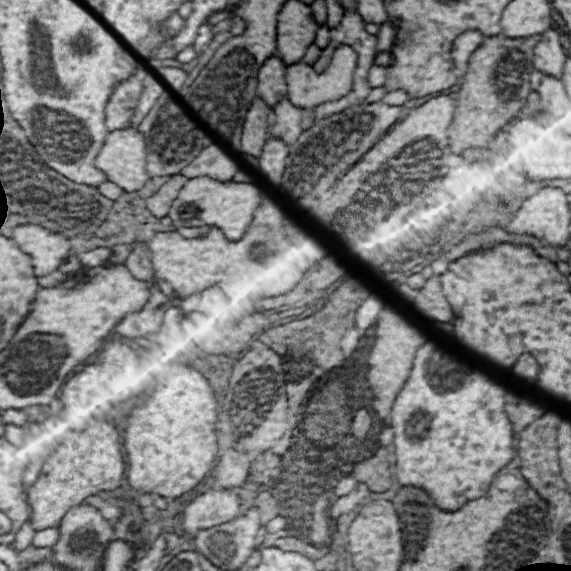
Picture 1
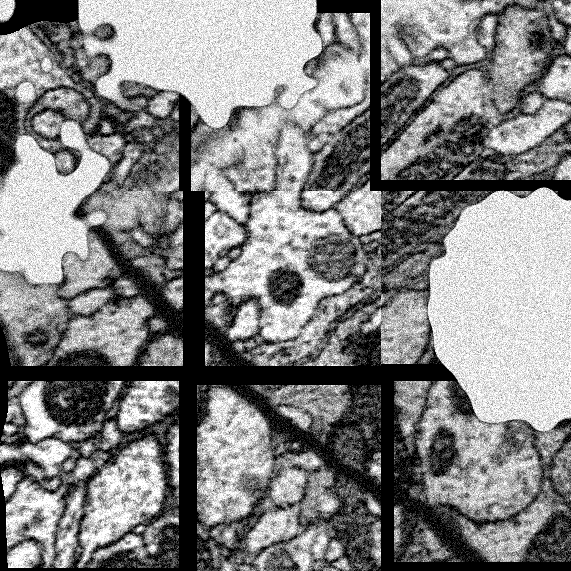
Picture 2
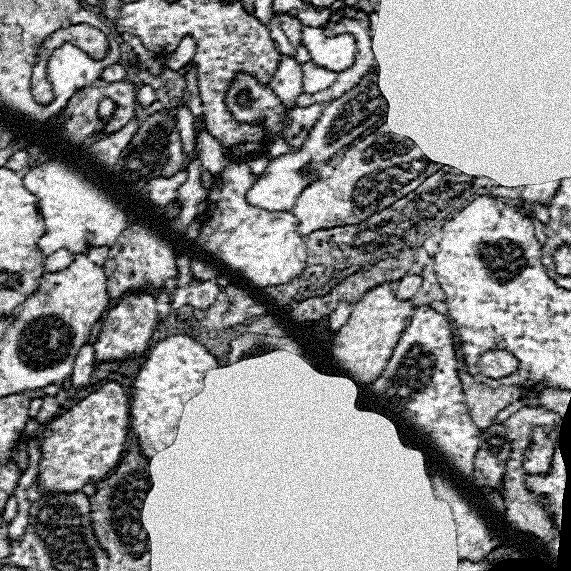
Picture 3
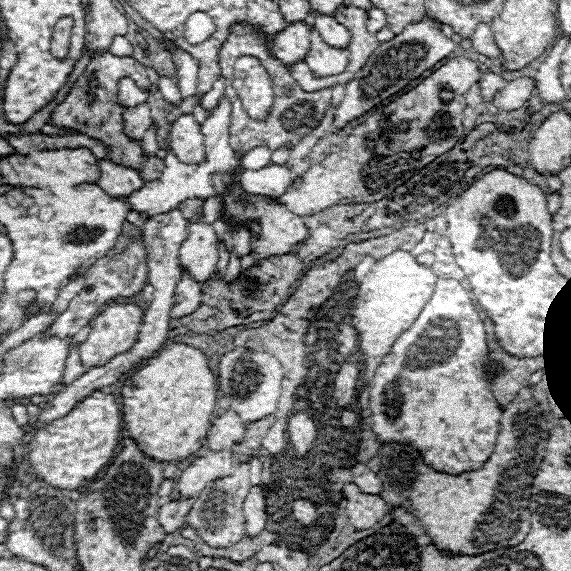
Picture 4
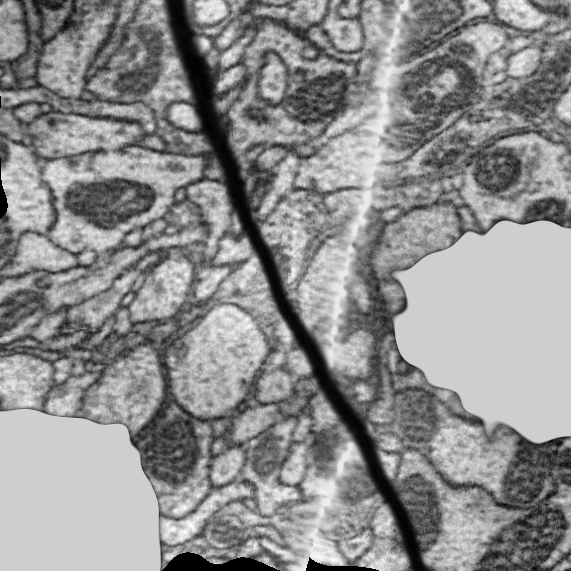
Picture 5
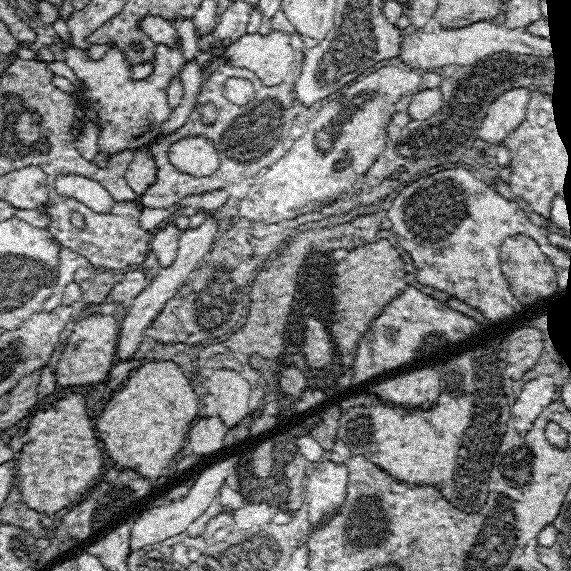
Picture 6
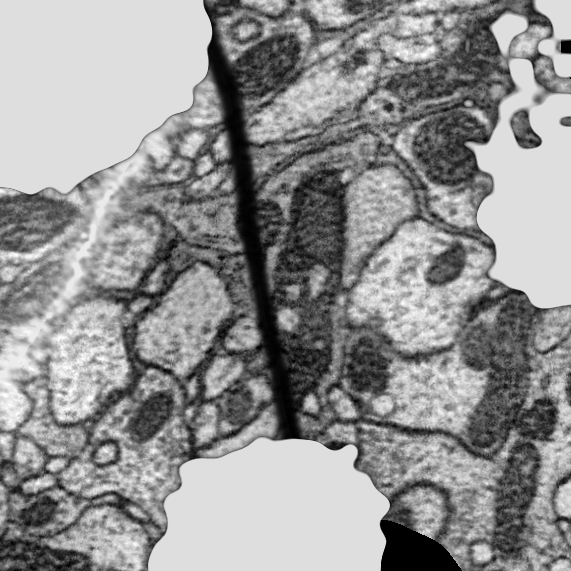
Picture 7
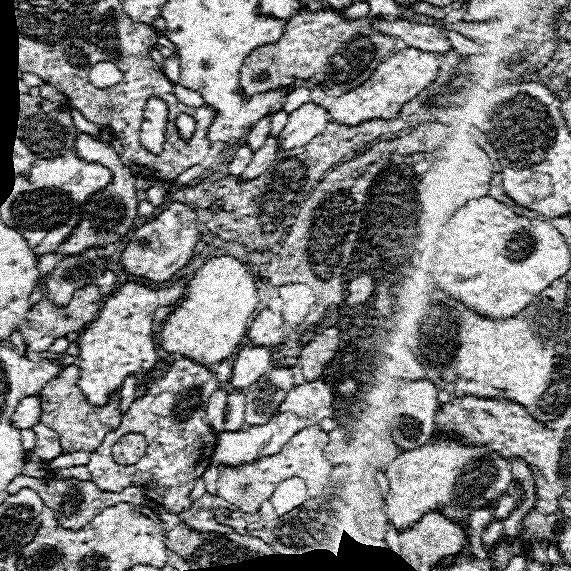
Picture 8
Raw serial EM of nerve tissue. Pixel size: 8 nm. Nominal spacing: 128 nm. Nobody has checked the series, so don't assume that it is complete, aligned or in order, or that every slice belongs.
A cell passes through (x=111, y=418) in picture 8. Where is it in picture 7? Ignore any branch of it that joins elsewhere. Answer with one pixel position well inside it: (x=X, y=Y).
(x=59, y=441)

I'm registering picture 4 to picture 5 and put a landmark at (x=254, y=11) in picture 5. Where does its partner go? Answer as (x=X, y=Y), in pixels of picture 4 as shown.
(x=243, y=23)

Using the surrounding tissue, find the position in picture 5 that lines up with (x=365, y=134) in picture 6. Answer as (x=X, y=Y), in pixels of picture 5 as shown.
(x=443, y=86)

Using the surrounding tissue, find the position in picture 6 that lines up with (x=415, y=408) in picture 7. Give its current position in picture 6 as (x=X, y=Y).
(x=405, y=437)

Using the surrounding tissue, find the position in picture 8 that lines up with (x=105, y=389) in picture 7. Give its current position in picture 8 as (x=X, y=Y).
(x=131, y=391)

